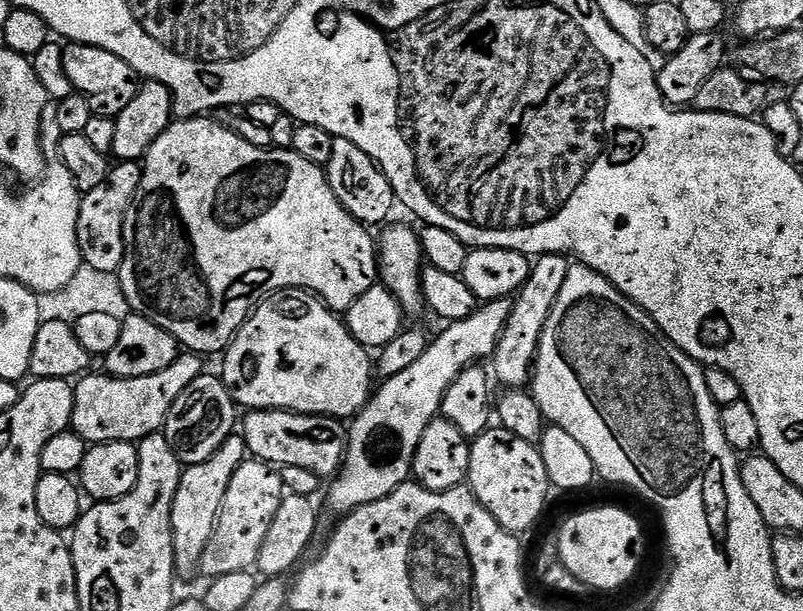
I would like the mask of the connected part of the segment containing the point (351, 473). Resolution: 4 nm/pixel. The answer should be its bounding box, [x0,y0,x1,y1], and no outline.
[328,299,512,518]

